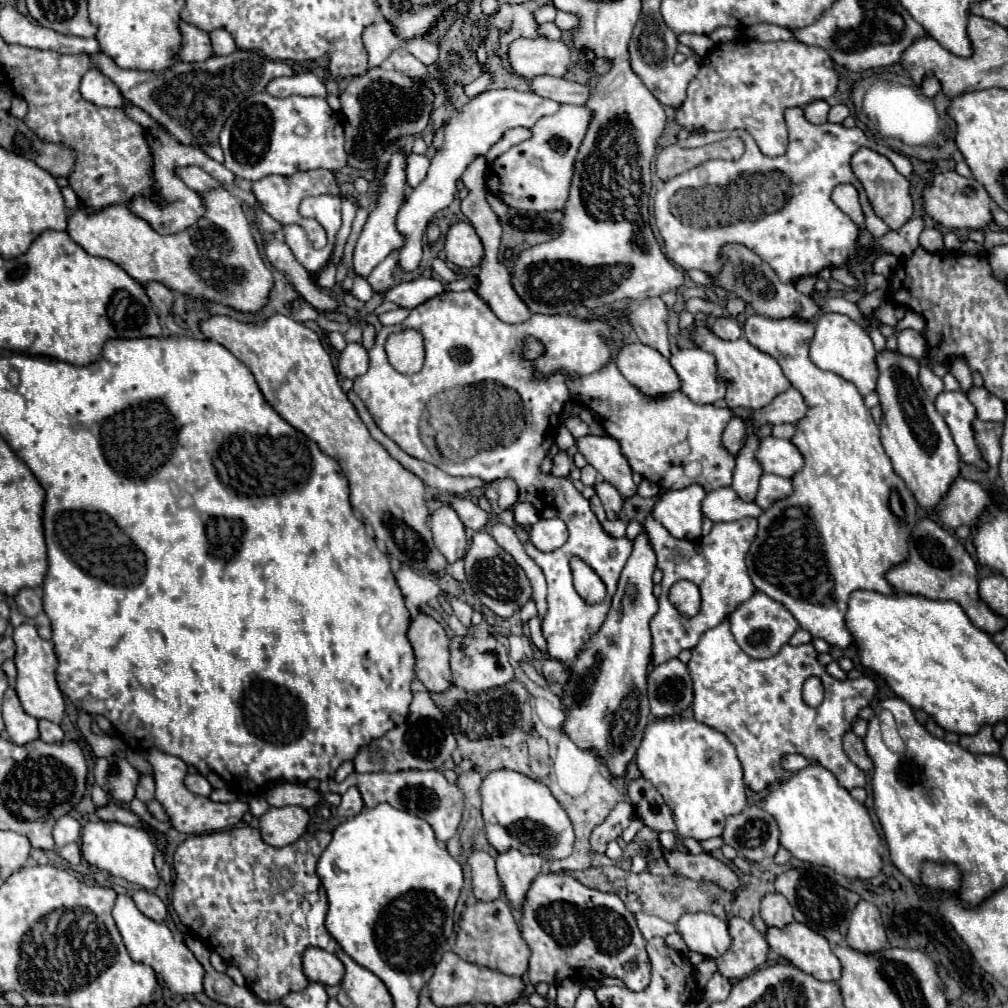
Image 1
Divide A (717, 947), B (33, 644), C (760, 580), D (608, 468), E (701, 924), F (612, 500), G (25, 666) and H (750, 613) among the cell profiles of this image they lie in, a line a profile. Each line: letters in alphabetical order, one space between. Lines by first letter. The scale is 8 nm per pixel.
A E
B G
C
D
F
H

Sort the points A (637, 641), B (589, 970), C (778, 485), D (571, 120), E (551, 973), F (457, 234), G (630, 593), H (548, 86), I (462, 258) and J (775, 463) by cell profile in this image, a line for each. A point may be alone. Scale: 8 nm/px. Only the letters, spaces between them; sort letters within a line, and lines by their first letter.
A G
B E
C
D
F I
H
J

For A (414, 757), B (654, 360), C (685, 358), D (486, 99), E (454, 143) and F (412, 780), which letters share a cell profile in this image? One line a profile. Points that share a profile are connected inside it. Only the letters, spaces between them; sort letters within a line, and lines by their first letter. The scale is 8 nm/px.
A
B
C
D E
F

